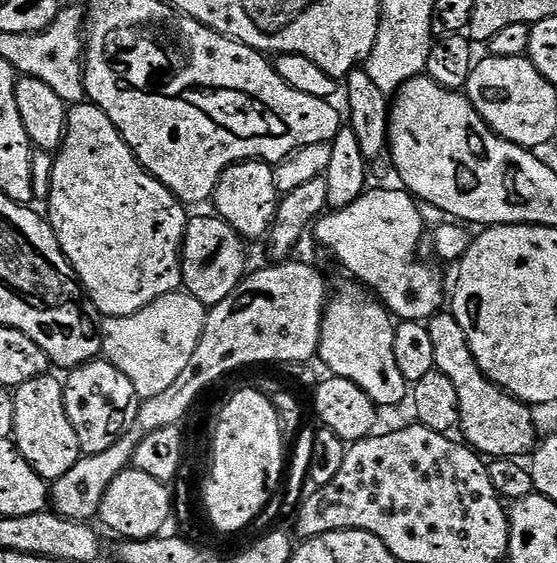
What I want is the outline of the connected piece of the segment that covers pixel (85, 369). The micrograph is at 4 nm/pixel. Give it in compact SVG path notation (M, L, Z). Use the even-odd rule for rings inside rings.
M103 357L72 368L66 375L69 376L63 379L65 408L71 429L75 429L75 437L79 437L82 455L94 455L103 453L103 449L111 449L111 445L115 445L115 441L129 430L129 422L137 412L139 400L135 385L131 385L131 380L123 377L123 373L119 373L119 369Z

